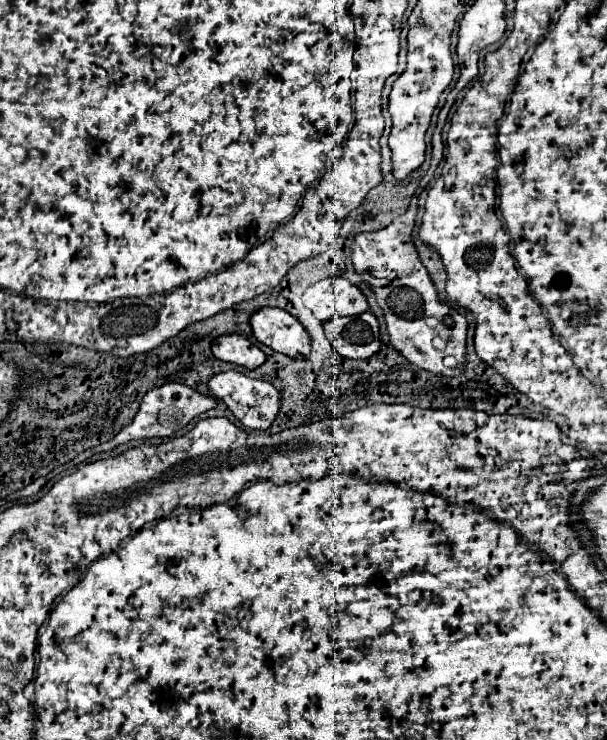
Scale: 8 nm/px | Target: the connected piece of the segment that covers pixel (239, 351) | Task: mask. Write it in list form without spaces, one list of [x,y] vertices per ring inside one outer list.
[[[237,333],[217,337],[211,349],[217,359],[241,365],[245,369],[257,369],[265,361],[265,353],[257,345],[253,345],[247,337]]]

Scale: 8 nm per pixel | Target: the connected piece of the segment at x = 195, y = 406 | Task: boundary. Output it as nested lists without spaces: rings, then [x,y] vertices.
[[[165,383],[161,387],[153,387],[145,393],[139,411],[135,415],[135,419],[131,421],[131,425],[123,427],[123,431],[119,431],[111,441],[101,443],[97,447],[97,451],[109,451],[121,443],[127,441],[135,441],[135,439],[149,439],[149,437],[173,437],[177,431],[181,431],[187,423],[191,423],[195,417],[199,417],[201,413],[213,409],[217,403],[213,397],[201,395],[195,389],[181,385],[181,383]]]

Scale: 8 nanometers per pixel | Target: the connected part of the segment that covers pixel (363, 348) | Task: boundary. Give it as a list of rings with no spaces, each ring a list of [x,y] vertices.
[[[369,311],[325,321],[323,331],[333,343],[335,351],[347,359],[367,359],[375,355],[381,345],[379,323]]]

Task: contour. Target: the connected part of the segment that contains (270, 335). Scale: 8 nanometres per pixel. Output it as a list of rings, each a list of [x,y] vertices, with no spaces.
[[[261,307],[251,315],[251,329],[257,341],[289,357],[309,355],[309,335],[293,315],[277,307]]]

